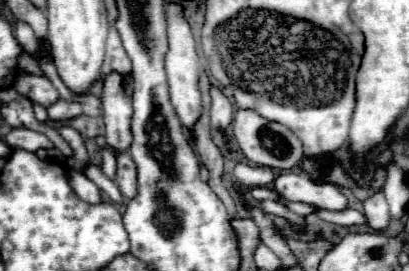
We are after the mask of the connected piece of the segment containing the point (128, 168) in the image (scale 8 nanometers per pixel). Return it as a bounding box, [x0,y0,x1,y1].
[111,150,137,200]

